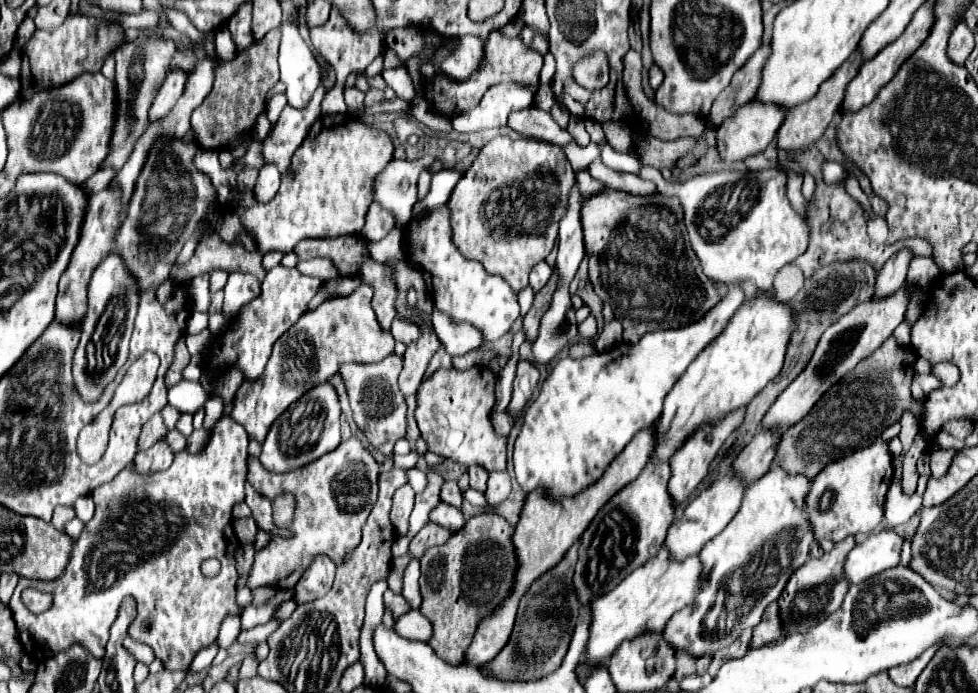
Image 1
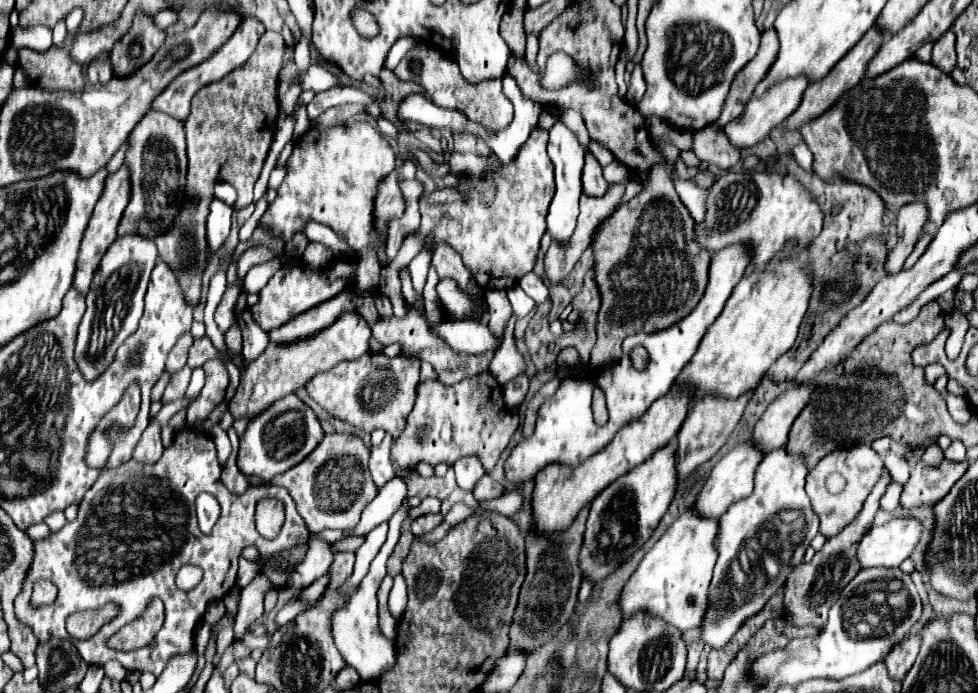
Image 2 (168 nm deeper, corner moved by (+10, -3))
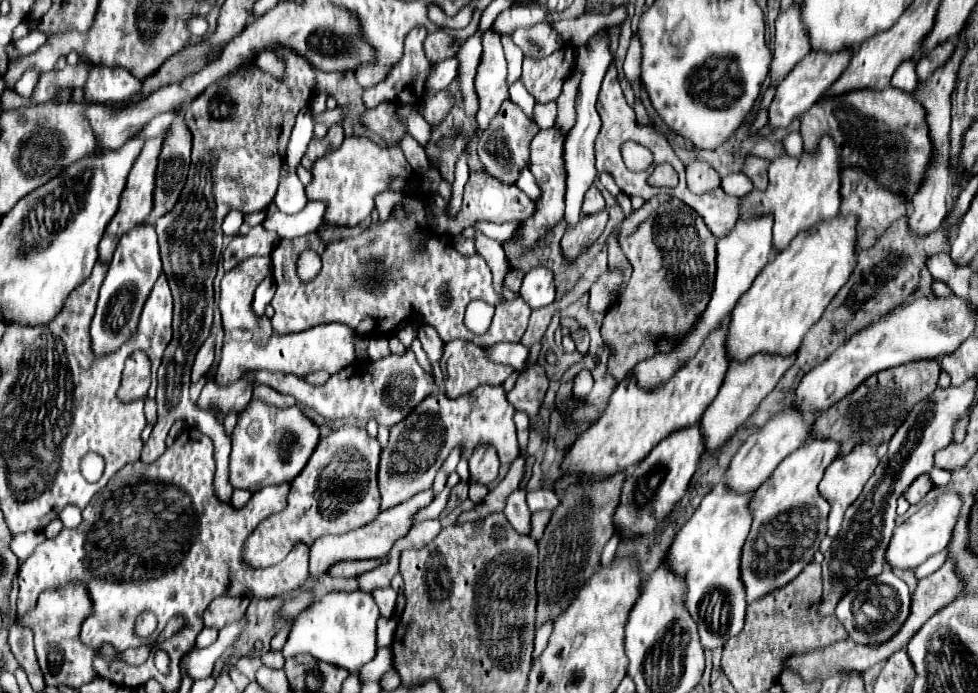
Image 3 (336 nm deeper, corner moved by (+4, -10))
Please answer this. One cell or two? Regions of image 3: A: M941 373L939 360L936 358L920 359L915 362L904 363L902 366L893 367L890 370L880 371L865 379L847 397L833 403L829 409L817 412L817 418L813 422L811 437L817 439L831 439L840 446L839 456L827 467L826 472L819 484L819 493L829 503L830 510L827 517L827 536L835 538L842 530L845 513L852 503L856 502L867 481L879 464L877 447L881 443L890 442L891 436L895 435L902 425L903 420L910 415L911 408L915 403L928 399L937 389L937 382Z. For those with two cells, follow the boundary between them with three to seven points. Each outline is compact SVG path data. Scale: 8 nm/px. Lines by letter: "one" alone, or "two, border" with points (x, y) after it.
A: two, border (876, 448), (866, 443), (859, 443), (848, 452), (842, 453), (839, 456)

